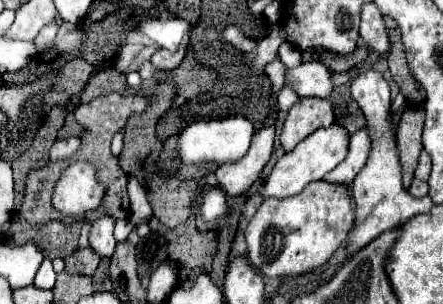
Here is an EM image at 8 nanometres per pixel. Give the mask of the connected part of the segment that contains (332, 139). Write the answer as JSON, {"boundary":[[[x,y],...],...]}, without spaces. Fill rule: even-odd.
{"boundary":[[[332,125],[328,129],[318,129],[312,135],[308,135],[304,141],[300,141],[292,151],[284,153],[274,169],[270,171],[270,175],[266,177],[264,185],[262,185],[262,199],[270,199],[270,197],[290,197],[300,193],[308,183],[312,181],[320,181],[326,173],[330,173],[338,163],[344,161],[346,153],[348,153],[348,143],[350,143],[350,133],[346,131],[346,127],[340,125]]]}

